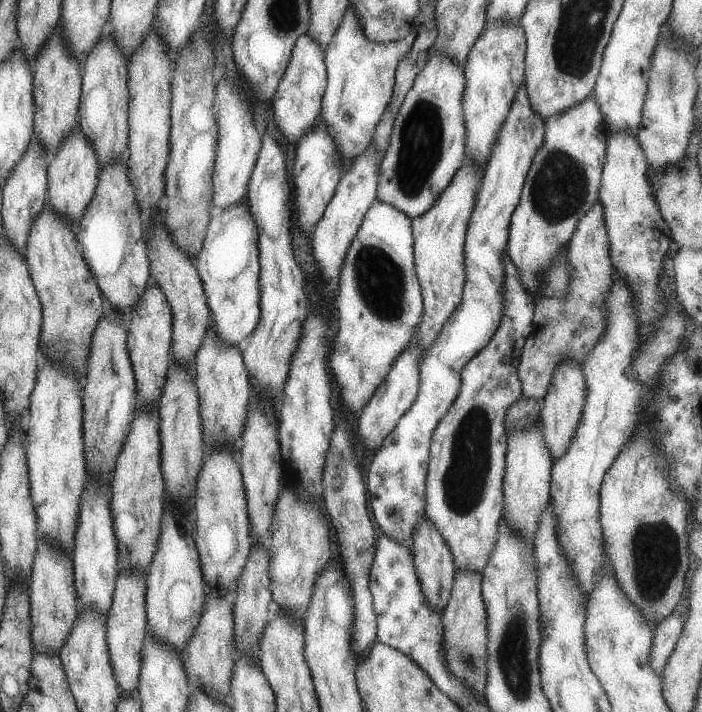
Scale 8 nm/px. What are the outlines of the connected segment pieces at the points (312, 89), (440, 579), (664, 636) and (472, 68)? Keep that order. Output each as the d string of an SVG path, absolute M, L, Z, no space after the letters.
M303 34L294 42L290 59L279 79L279 84L275 89L275 94L273 94L273 100L271 100L273 120L275 120L278 130L284 136L285 140L293 144L293 146L296 146L300 142L300 138L305 136L314 127L317 120L319 120L320 104L325 85L326 66L324 63L324 52L314 40L311 40L307 35Z
M426 518L416 526L412 536L411 551L413 552L415 572L419 579L420 589L425 602L436 611L443 610L452 591L453 575L456 568L445 541Z
M671 614L654 628L649 651L649 666L656 675L662 674L662 668L676 645L683 623L679 616Z
M487 21L484 31L470 48L462 69L465 77L462 92L461 108L465 125L465 160L471 160L477 167L484 170L492 146L496 143L497 133L507 116L510 104L513 102L516 90L524 82L524 54L526 51L526 40L524 30L517 25L503 23L502 21Z

